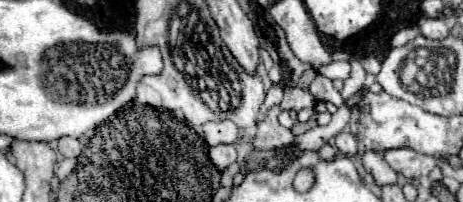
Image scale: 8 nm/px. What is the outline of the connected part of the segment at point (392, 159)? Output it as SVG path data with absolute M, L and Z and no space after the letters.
M390 149L384 153L384 159L396 173L402 173L406 179L420 179L440 163L436 157L418 153L414 149Z

